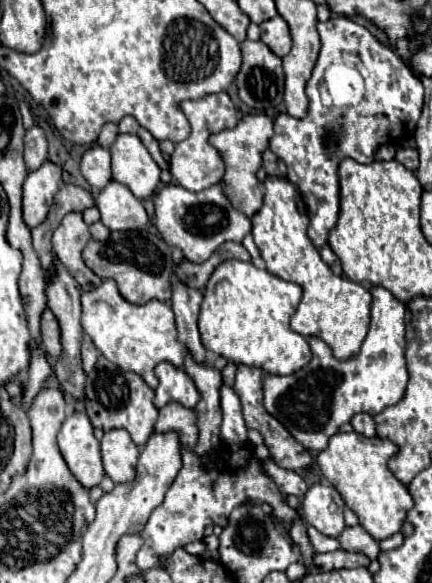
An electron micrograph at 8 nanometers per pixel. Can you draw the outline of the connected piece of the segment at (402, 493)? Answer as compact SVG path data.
M338 432L330 438L328 448L316 456L322 476L340 492L346 506L358 516L360 526L366 528L366 532L378 542L400 532L400 526L414 504L408 488L400 484L388 468L388 460L396 452L398 446L386 438L366 438L358 432Z

